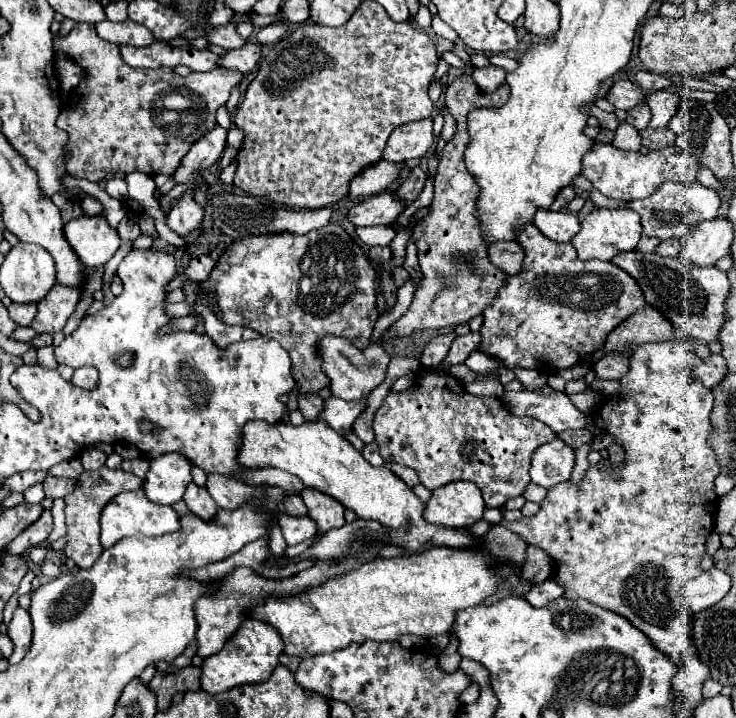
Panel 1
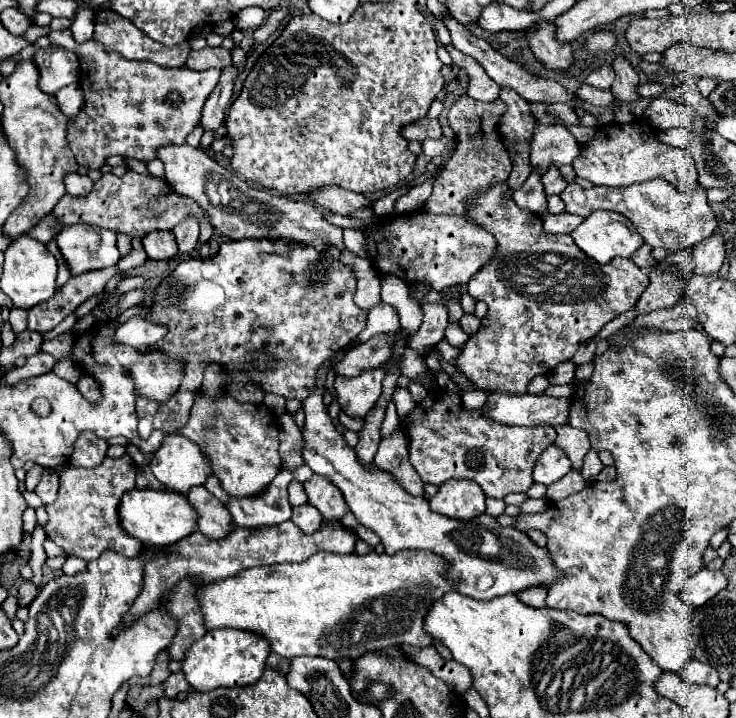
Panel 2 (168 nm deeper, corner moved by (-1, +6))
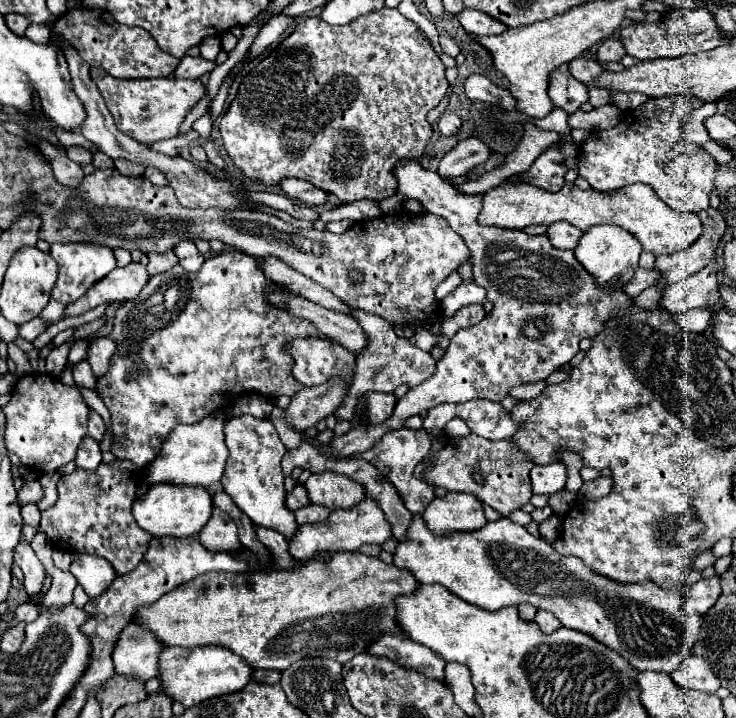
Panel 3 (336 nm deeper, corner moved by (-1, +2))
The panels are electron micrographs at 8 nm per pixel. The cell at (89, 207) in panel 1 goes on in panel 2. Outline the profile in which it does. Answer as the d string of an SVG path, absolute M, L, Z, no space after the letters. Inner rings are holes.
M68 174L64 178L64 184L66 184L66 192L70 196L86 196L92 188L92 180L88 176L80 176L80 174Z

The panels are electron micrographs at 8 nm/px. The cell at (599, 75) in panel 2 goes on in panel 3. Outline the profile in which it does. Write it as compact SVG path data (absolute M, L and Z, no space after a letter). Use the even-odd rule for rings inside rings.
M574 58L574 60L570 60L570 62L568 62L568 70L570 70L570 74L572 74L576 80L584 82L586 86L590 86L592 80L594 80L600 72L604 72L604 68L602 68L596 60L586 60L586 58Z

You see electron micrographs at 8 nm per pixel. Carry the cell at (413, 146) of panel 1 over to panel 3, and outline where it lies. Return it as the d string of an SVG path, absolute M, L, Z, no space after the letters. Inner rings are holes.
M448 112L448 114L444 114L442 118L440 118L442 122L442 134L444 136L456 136L458 132L460 132L460 118L456 116L456 114L452 114L452 112Z

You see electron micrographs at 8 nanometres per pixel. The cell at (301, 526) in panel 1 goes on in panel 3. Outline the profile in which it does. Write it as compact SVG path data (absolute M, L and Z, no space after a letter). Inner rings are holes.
M308 504L308 506L304 506L304 508L300 508L300 510L294 512L294 516L296 516L296 520L300 524L324 522L328 518L328 514L330 514L330 510L324 508L324 506L320 506L320 504Z

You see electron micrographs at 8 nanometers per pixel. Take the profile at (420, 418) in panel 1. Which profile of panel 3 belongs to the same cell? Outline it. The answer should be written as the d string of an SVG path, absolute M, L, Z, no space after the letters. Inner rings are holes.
M480 436L448 438L444 448L432 460L432 468L424 472L424 480L432 486L444 486L452 492L474 494L480 502L492 506L500 516L508 516L520 510L532 498L532 486L528 472L532 462L524 460L510 440L484 440Z

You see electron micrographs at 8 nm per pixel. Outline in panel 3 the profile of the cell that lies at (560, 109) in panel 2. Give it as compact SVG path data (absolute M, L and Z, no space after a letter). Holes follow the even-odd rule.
M470 74L464 82L464 94L470 100L482 100L486 104L498 104L504 110L516 110L516 102L512 100L510 92L492 84L486 76L482 74Z

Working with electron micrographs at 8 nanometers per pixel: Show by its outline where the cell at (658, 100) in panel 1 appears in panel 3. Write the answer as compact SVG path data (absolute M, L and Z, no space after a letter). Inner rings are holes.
M708 102L704 104L702 108L694 110L690 116L688 116L688 122L682 126L682 132L684 132L684 138L694 142L694 144L704 144L710 140L706 128L704 128L704 120L714 116L716 114L716 104L714 102Z

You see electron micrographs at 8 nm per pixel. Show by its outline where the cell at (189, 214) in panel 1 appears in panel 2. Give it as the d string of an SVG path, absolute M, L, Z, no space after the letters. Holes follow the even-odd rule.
M184 220L184 224L178 224L176 230L172 230L178 242L180 252L190 252L196 248L198 242L198 220Z

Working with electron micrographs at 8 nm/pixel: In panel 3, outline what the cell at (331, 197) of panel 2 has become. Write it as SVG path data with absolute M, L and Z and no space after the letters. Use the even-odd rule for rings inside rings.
M286 178L278 184L278 188L292 200L296 202L302 202L302 204L310 204L310 206L316 206L316 204L324 204L328 194L312 184L308 184L306 180L298 180L298 178Z

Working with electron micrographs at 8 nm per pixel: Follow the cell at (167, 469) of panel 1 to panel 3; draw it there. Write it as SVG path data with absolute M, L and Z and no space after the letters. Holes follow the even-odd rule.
M218 414L206 416L196 424L180 424L174 432L164 440L160 456L148 466L146 480L150 484L172 482L172 484L188 484L188 486L204 486L210 488L214 482L222 478L224 464L228 460L228 448L224 442L224 418Z

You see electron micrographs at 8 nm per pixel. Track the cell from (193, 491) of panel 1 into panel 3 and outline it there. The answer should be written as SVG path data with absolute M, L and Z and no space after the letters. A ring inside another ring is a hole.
M214 508L212 518L200 532L200 542L212 552L236 552L242 548L235 522L218 508Z

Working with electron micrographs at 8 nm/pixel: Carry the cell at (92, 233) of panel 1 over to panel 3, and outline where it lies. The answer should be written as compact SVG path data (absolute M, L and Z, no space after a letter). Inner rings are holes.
M52 244L50 254L58 262L58 282L52 288L52 298L64 306L76 302L92 284L96 284L96 280L102 280L116 268L114 252L100 244Z

